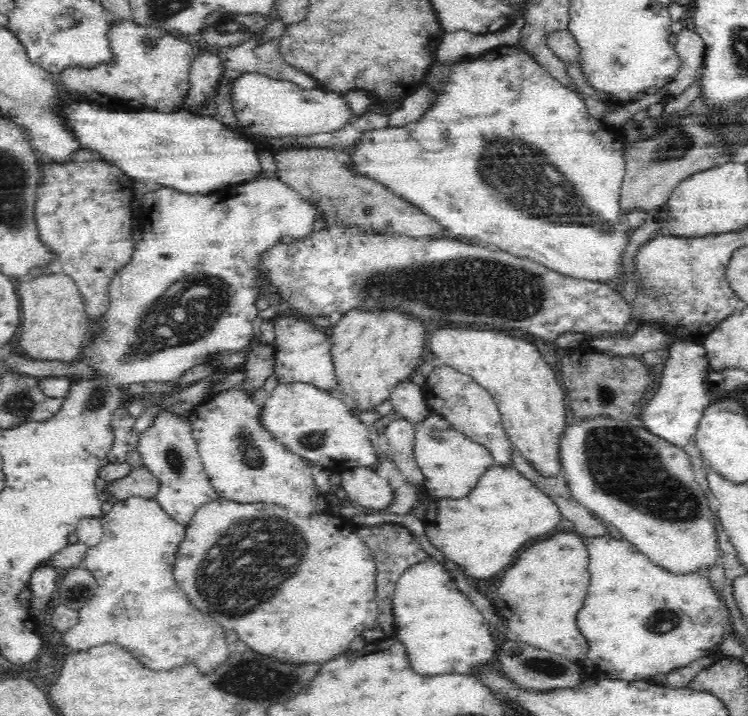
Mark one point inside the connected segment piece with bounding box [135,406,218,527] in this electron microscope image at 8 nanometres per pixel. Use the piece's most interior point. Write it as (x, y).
(167, 447)

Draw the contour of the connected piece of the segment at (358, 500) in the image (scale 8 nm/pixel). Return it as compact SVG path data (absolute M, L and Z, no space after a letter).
M358 467L340 472L347 501L362 510L386 510L394 502L394 490L388 480L376 473L375 467Z

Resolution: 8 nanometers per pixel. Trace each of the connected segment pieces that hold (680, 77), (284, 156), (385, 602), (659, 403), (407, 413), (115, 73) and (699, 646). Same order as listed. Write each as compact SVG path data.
M683 28L678 35L678 40L674 45L675 53L680 59L680 66L671 82L656 94L646 96L640 102L629 102L630 112L634 114L644 108L644 106L652 106L653 104L668 102L668 98L676 97L682 94L690 84L696 82L701 72L704 62L705 44L699 34L696 34L692 28Z
M290 143L282 146L274 153L276 161L276 178L283 180L292 190L299 191L302 197L316 201L319 214L326 215L326 225L330 223L346 222L359 227L370 228L375 231L387 231L388 235L404 234L412 238L426 238L429 235L442 236L446 234L443 228L432 218L422 214L415 206L389 192L384 186L369 178L361 177L351 168L351 164L339 162L336 151L324 146L302 146Z
M379 523L374 526L358 527L357 535L366 545L366 548L368 548L375 562L376 603L378 603L376 626L382 626L386 632L394 632L395 624L392 600L399 579L410 566L414 566L418 562L430 558L430 555L414 540L408 529L398 523Z
M674 340L668 348L661 384L640 412L646 429L676 446L684 447L692 442L702 413L717 401L712 393L712 384L707 381L710 372L709 360L702 344Z
M411 380L403 381L396 386L390 397L394 412L414 426L430 416L432 410L427 407L423 387L412 383Z
M133 21L116 22L109 30L108 48L113 53L112 65L100 64L92 69L72 66L60 74L64 86L112 111L144 111L172 113L182 108L189 90L192 61L197 56L188 42L162 30L142 27Z
M610 534L584 541L590 558L590 590L582 610L578 611L578 630L588 642L585 657L579 662L586 679L648 681L652 676L659 677L676 668L688 666L722 642L726 627L730 625L728 616L722 614L726 607L706 576L668 573L652 564L644 553L636 550L628 541L616 539Z

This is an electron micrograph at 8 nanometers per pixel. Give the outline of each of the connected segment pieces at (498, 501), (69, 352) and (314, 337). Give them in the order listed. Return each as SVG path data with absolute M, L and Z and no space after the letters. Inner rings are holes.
M490 467L464 498L432 498L423 516L426 538L441 552L442 558L454 562L465 576L492 578L514 558L518 548L532 538L550 532L564 520L556 504L516 469Z
M66 273L30 275L16 281L21 312L20 346L31 359L73 362L80 358L88 326L88 313L74 282Z
M280 316L274 322L276 358L274 376L279 384L303 383L318 390L330 391L337 388L336 376L330 356L330 333L315 326L308 319Z

